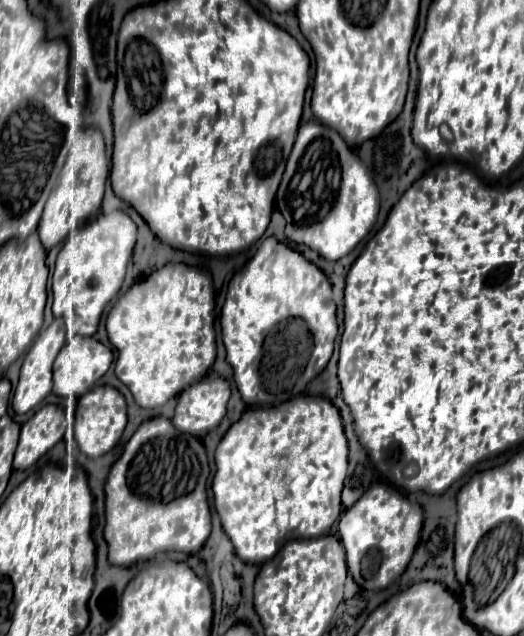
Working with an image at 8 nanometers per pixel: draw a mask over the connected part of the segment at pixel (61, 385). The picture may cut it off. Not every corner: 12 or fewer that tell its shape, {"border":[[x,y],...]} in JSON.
{"border":[[68,336],[54,362],[54,394],[78,398],[106,374],[112,350]]}

